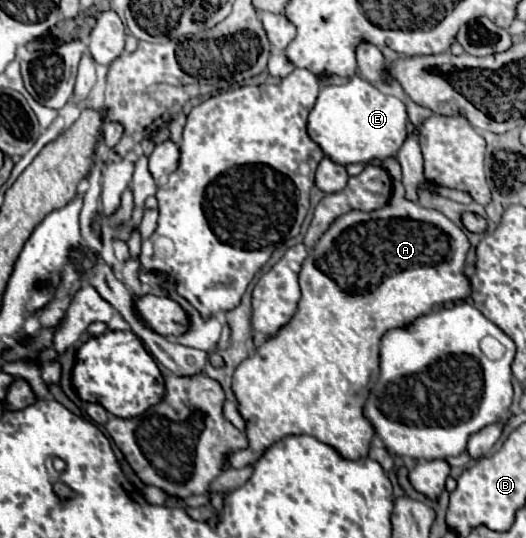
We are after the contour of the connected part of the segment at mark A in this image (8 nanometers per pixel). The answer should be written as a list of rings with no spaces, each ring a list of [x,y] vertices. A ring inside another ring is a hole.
[[[396,182],[394,186],[394,192],[392,192],[392,198],[390,202],[380,208],[380,210],[374,210],[374,212],[360,212],[360,210],[350,210],[348,214],[342,214],[338,216],[330,228],[322,234],[322,238],[316,242],[316,246],[310,250],[308,258],[304,260],[302,264],[302,270],[300,270],[300,288],[302,288],[302,298],[298,302],[298,310],[296,314],[274,334],[274,336],[268,336],[264,338],[264,342],[260,346],[256,346],[254,354],[248,356],[234,372],[232,376],[232,392],[236,396],[236,402],[238,402],[238,412],[240,416],[246,420],[246,438],[248,438],[248,448],[242,450],[242,452],[234,452],[230,456],[230,464],[232,468],[246,468],[250,464],[256,464],[258,458],[276,442],[276,440],[282,440],[286,436],[296,436],[296,434],[310,434],[314,436],[316,440],[324,442],[324,444],[330,444],[342,458],[346,460],[358,460],[362,456],[368,456],[368,446],[370,446],[370,440],[374,436],[374,430],[370,426],[370,422],[364,418],[362,414],[362,408],[364,408],[364,402],[368,398],[368,392],[370,388],[374,386],[374,382],[378,380],[378,348],[380,348],[380,338],[386,330],[390,328],[396,328],[396,326],[404,326],[408,322],[412,322],[414,318],[422,316],[422,314],[428,314],[434,306],[438,304],[444,304],[444,302],[456,302],[456,300],[464,300],[468,294],[470,294],[470,282],[468,278],[462,274],[462,268],[464,268],[464,260],[466,260],[466,252],[470,248],[470,242],[468,238],[464,236],[462,228],[458,228],[454,222],[450,222],[442,212],[438,210],[430,210],[430,208],[422,208],[414,202],[410,202],[406,196],[404,196],[404,186],[400,182]],[[346,258],[356,258],[356,276],[378,276],[382,274],[384,278],[380,280],[380,284],[372,284],[370,290],[364,290],[364,288],[340,288],[338,282],[330,276],[346,276],[346,266],[344,266],[344,260]]]

